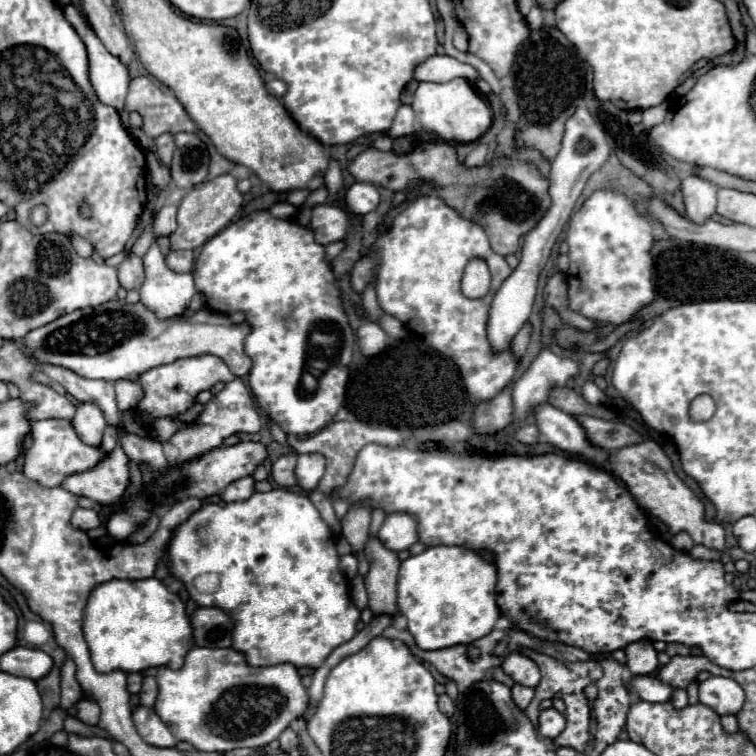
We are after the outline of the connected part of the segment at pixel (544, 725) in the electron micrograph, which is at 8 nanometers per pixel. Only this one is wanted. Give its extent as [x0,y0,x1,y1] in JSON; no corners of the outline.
[539,708,565,740]

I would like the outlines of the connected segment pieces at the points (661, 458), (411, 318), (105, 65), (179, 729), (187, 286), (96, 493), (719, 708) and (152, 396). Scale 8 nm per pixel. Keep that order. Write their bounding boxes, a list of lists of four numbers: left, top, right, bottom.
[[607,440,725,550],[349,194,517,402],[63,4,131,110],[153,648,307,752],[139,242,195,318],[63,446,129,504],[699,676,745,716],[137,356,235,424]]

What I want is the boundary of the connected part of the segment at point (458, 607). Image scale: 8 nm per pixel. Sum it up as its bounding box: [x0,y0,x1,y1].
[397,546,499,650]

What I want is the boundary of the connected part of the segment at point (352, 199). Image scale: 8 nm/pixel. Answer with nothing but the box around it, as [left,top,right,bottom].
[345,182,379,216]

